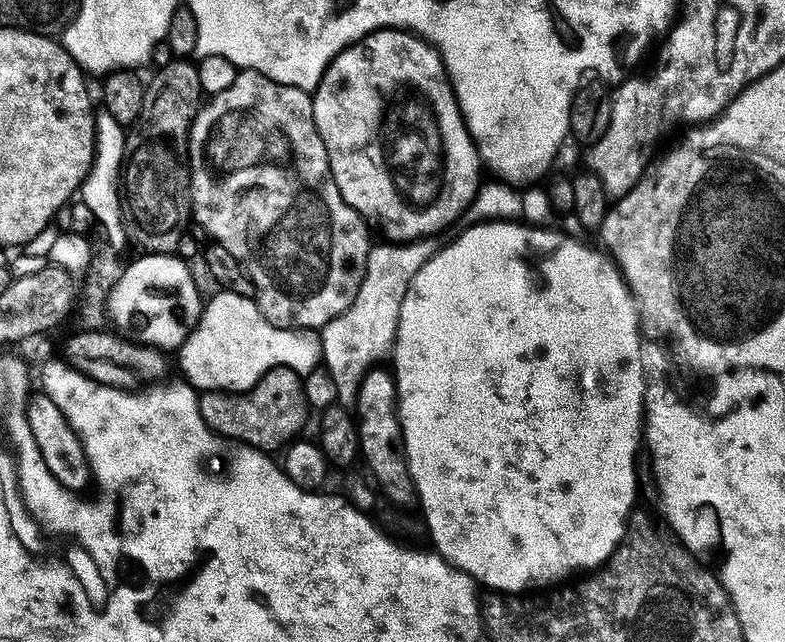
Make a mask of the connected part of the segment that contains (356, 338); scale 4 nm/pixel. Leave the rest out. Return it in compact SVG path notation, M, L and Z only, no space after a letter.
M426 236L422 240L407 242L383 242L369 247L366 258L366 274L354 302L338 318L334 318L320 332L322 342L323 367L328 367L332 380L336 383L337 401L347 408L353 407L360 383L374 367L387 361L391 355L392 345L396 343L398 314L402 310L402 298L418 274L418 270L435 252L440 251L436 236Z

